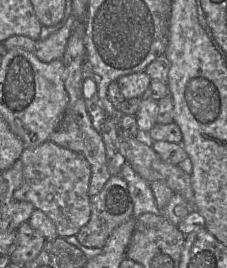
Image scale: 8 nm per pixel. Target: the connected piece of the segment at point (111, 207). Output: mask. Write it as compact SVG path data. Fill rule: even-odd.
M113 175L99 193L90 197L91 216L76 237L91 248L103 248L114 229L133 217L133 201L127 182Z

